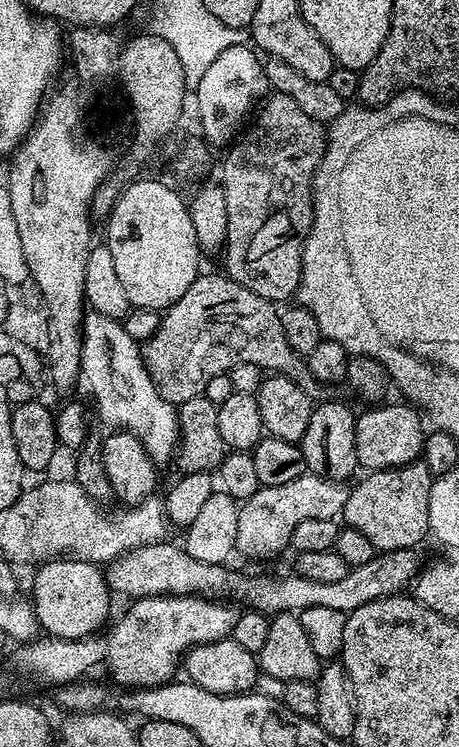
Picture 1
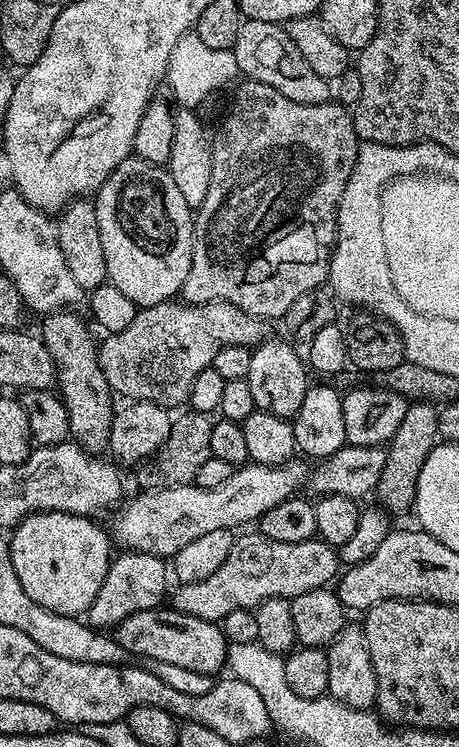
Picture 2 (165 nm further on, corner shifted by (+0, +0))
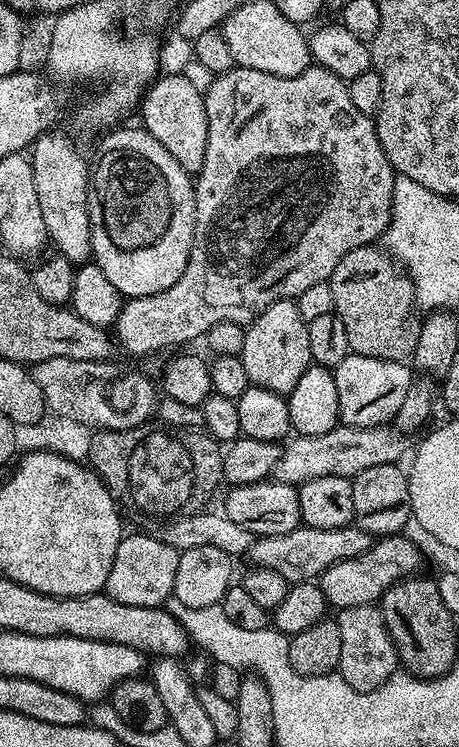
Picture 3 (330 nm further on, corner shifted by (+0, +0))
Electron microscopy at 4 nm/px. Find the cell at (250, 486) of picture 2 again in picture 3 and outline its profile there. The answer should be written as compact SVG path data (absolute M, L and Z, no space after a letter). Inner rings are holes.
M337 426L334 430L326 430L326 434L293 435L283 445L274 476L284 484L297 486L310 482L310 478L326 478L327 476L351 478L362 474L362 470L370 470L370 466L403 461L404 451L408 448L408 440L409 437L395 426L379 428Z

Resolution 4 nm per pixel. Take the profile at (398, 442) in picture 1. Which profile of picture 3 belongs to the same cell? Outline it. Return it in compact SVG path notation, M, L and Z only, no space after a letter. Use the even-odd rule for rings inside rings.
M350 354L338 362L332 377L334 386L338 386L340 424L349 428L379 428L391 425L398 410L402 410L402 401L406 399L406 390L410 390L414 372L407 363L398 360Z

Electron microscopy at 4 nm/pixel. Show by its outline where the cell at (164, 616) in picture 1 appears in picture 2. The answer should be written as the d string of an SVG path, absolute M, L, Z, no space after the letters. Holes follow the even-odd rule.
M259 534L244 536L241 540L239 537L233 543L226 562L222 562L210 578L180 584L177 592L175 589L171 593L170 604L172 600L171 607L175 611L185 612L194 618L223 622L230 610L255 610L270 598L291 600L298 594L306 594L306 590L329 587L337 579L340 567L337 549L319 538L306 542L274 542L274 538Z

